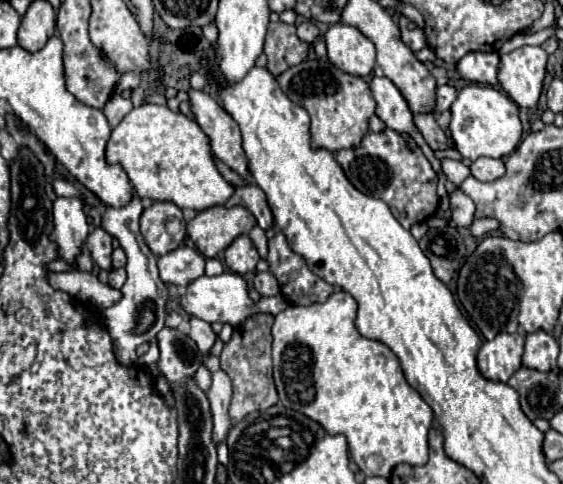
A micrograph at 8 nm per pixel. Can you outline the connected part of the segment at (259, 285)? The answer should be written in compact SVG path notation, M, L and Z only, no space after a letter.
M271 272L255 274L253 286L255 286L255 290L257 290L261 296L275 296L275 294L279 294L279 282L275 280L275 276L273 276Z

